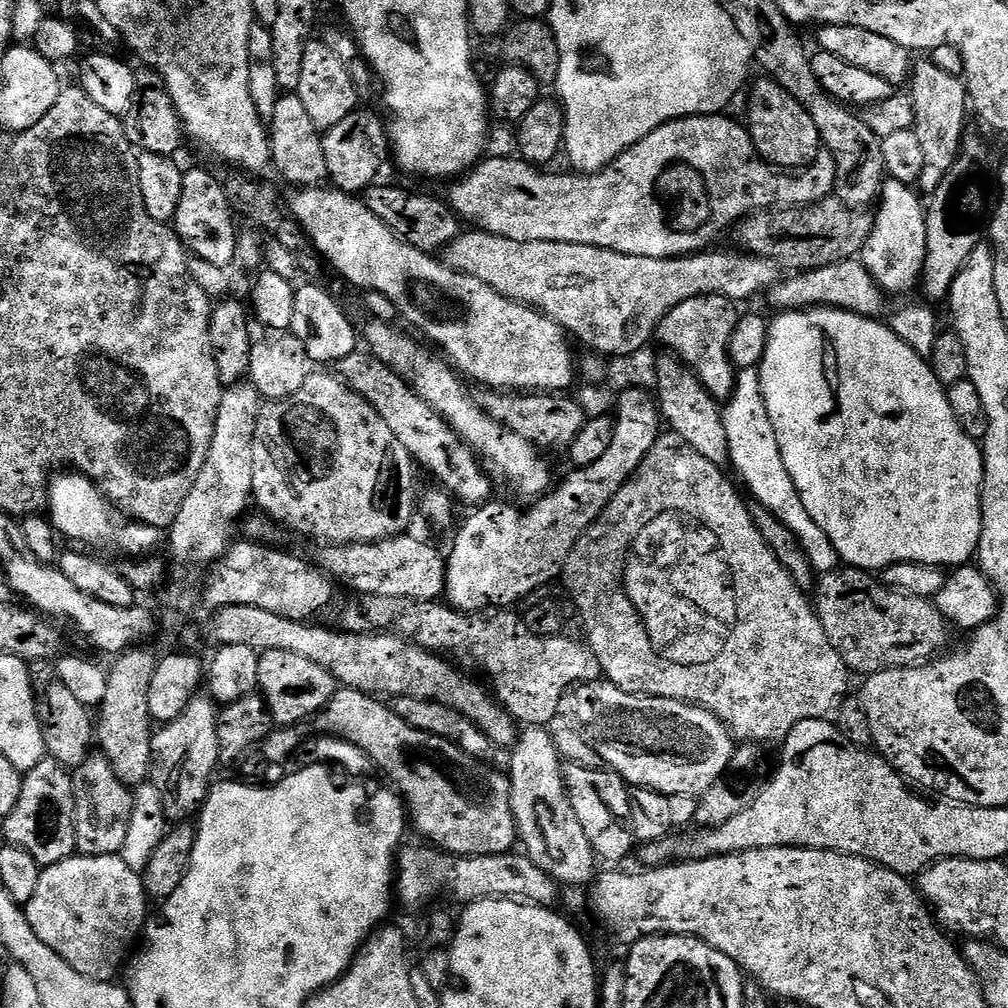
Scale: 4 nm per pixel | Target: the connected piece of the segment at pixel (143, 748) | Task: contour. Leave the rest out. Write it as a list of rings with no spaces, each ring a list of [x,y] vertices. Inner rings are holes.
[[[137,646],[120,653],[111,661],[112,668],[107,669],[106,698],[102,698],[102,702],[98,705],[94,736],[98,741],[99,751],[108,759],[110,766],[114,766],[118,778],[122,778],[122,782],[129,786],[143,784],[150,776],[151,740],[154,733],[154,721],[150,714],[150,682],[154,678],[157,659],[157,653],[152,653],[148,646]]]

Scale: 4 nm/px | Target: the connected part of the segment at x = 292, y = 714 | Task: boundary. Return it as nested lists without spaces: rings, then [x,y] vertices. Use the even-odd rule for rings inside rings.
[[[268,650],[260,653],[257,687],[267,702],[273,723],[277,727],[292,728],[294,724],[311,719],[324,709],[340,685],[328,671],[308,658],[289,651]]]

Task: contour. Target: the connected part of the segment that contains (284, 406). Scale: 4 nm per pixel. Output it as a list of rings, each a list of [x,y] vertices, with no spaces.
[[[316,370],[308,376],[302,388],[287,400],[273,400],[265,403],[260,409],[260,417],[254,430],[254,482],[252,483],[252,500],[261,513],[269,520],[275,522],[281,529],[289,528],[292,532],[297,532],[300,536],[309,536],[312,540],[324,540],[328,546],[343,546],[345,544],[369,544],[375,540],[385,540],[391,536],[398,536],[409,531],[408,523],[412,520],[412,511],[415,513],[418,508],[418,494],[414,492],[412,482],[412,468],[414,461],[412,456],[394,438],[390,426],[382,422],[378,410],[366,402],[350,386],[340,379],[339,375],[328,370]]]

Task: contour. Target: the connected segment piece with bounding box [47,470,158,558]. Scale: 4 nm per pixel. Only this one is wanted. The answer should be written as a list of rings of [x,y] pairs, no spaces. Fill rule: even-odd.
[[[75,470],[51,477],[47,507],[52,508],[52,512],[50,511],[52,526],[61,537],[69,536],[72,540],[85,540],[88,544],[113,544],[118,551],[125,552],[128,558],[143,557],[151,553],[148,551],[156,544],[157,529],[148,528],[145,524],[125,522],[123,519],[116,520],[117,513],[113,505],[105,500],[104,493],[97,488],[96,483]]]

